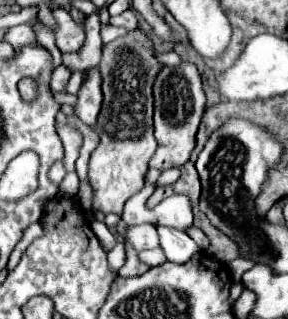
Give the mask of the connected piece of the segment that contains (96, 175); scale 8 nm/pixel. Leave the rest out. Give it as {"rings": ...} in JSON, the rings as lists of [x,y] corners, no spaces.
{"rings":[[[133,30],[127,38],[119,38],[111,44],[107,44],[103,48],[103,58],[99,64],[101,76],[103,76],[103,108],[97,120],[97,134],[101,136],[99,146],[93,150],[91,154],[91,162],[89,162],[89,180],[95,188],[93,194],[93,208],[101,210],[103,214],[121,214],[123,204],[129,196],[133,196],[135,192],[139,192],[143,188],[143,176],[147,170],[147,162],[153,156],[157,142],[153,136],[153,94],[151,94],[151,86],[153,80],[159,72],[161,64],[155,58],[155,52],[147,40],[147,36],[141,30]]]}

